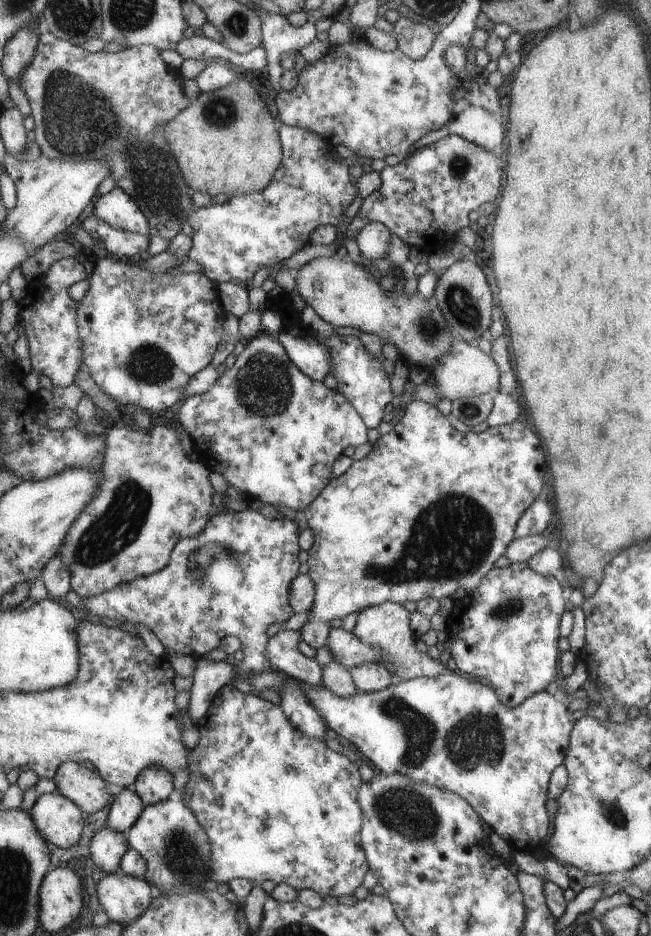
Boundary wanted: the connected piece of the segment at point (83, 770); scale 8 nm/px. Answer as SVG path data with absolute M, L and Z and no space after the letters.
M75 761L64 762L57 771L53 779L57 791L63 793L67 798L74 800L88 815L103 810L109 803L114 801L114 798L109 792L109 783L101 776L101 773L94 767L89 770L87 766L79 764Z

